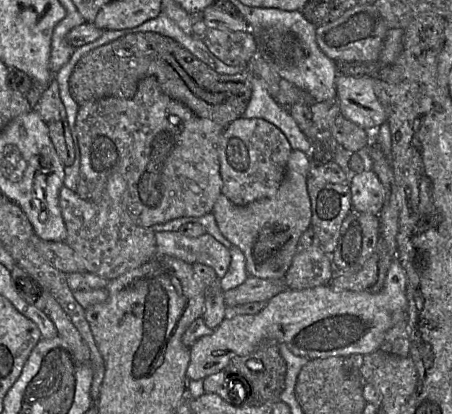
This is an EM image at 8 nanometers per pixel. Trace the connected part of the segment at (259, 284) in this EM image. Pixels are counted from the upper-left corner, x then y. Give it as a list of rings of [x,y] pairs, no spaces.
[[[248,276],[242,284],[224,292],[224,301],[227,308],[257,301],[266,303],[285,289],[284,278],[278,280]]]

